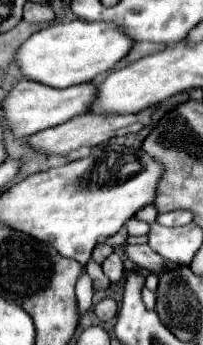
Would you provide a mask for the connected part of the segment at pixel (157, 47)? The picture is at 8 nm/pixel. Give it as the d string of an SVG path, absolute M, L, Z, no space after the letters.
M137 43L131 51L129 51L129 55L117 65L117 67L125 67L125 65L129 65L129 63L133 63L133 61L137 61L137 59L141 59L143 55L151 55L151 53L157 53L157 51L161 51L165 45L163 43Z

